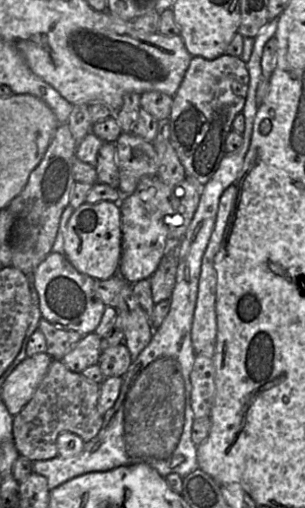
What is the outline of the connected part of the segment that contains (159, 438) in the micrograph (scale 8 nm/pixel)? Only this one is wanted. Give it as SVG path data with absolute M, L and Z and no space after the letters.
M271 19L256 36L253 52L247 68L249 89L242 114L245 119L243 144L239 151L227 153L209 182L201 187L198 208L178 247L176 283L170 301L170 310L163 323L154 329L147 347L132 360L121 377L122 385L115 404L103 416L98 434L84 443L83 450L71 458L56 456L49 460L32 462L32 472L47 479L48 489L80 475L105 472L120 466L146 464L162 477L176 473L185 477L198 468L197 446L192 442L191 432L194 415L191 408L190 374L196 357L191 329L198 297L198 283L202 259L215 228L220 197L231 185L236 185L243 168L244 158L250 147L254 120L258 110L257 89L262 79L261 58L266 42L276 35L278 19Z

